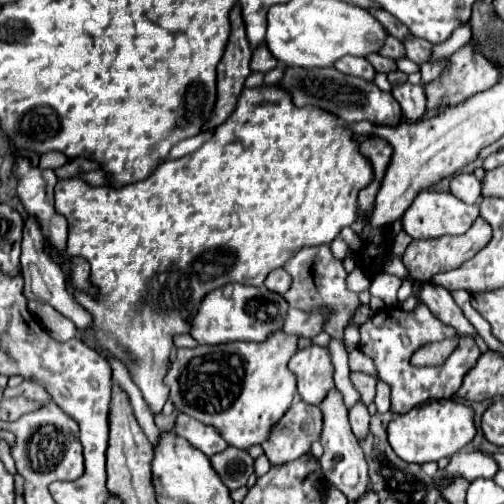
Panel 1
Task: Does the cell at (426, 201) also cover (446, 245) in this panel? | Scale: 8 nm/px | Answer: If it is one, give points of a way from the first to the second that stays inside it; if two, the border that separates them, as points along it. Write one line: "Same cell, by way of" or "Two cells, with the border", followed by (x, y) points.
Two cells, with the border (412, 239), (431, 239), (446, 235), (458, 236), (465, 234), (480, 215)

